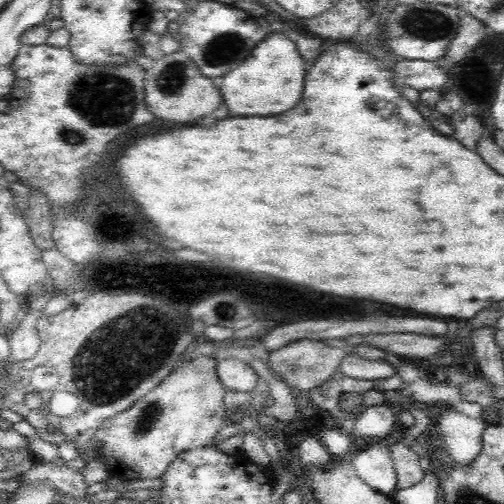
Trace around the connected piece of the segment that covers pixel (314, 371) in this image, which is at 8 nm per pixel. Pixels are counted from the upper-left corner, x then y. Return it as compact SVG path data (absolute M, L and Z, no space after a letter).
M298 340L269 352L269 368L283 380L291 389L296 388L304 391L310 391L315 387L321 386L326 380L331 378L346 356L346 350L342 348L331 348L325 340Z

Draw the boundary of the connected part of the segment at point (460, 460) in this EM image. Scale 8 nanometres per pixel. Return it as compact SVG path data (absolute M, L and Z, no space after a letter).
M449 404L438 412L437 422L445 448L454 461L464 469L472 465L480 454L486 423L458 412Z

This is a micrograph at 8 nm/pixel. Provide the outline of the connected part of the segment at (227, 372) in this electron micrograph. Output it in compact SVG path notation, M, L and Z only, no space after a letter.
M226 358L218 361L216 373L226 390L236 391L243 396L257 392L259 376L246 362L240 358Z

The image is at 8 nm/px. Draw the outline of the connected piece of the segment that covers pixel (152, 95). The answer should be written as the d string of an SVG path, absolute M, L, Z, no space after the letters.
M182 50L165 54L145 72L145 101L148 110L164 122L188 124L214 112L222 104L218 81L204 76L198 65Z

